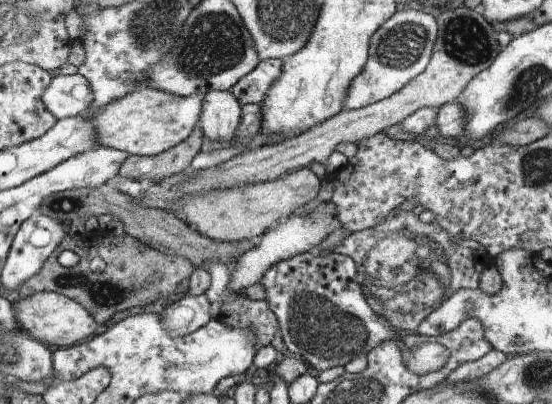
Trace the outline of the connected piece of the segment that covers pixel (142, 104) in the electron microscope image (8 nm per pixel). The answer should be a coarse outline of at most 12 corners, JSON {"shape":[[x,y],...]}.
{"shape":[[139,87],[89,121],[97,144],[153,156],[187,140],[204,95]]}

